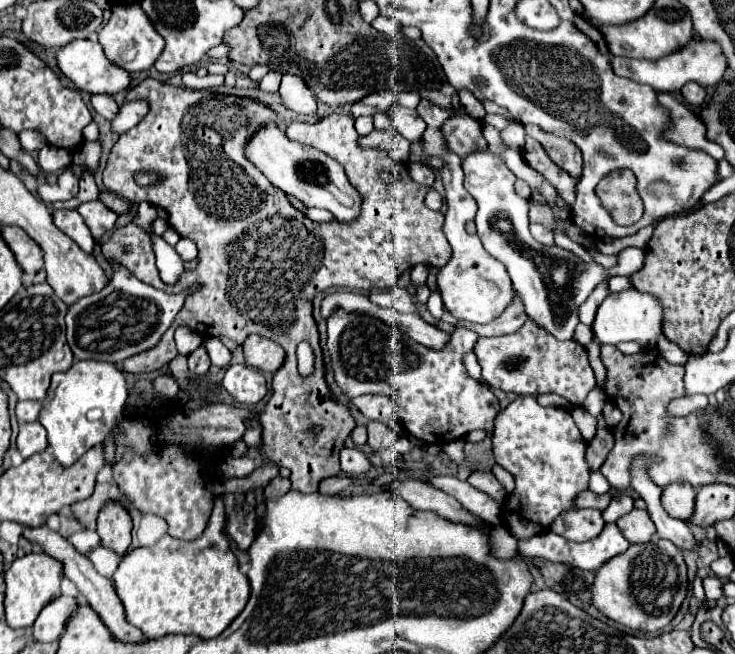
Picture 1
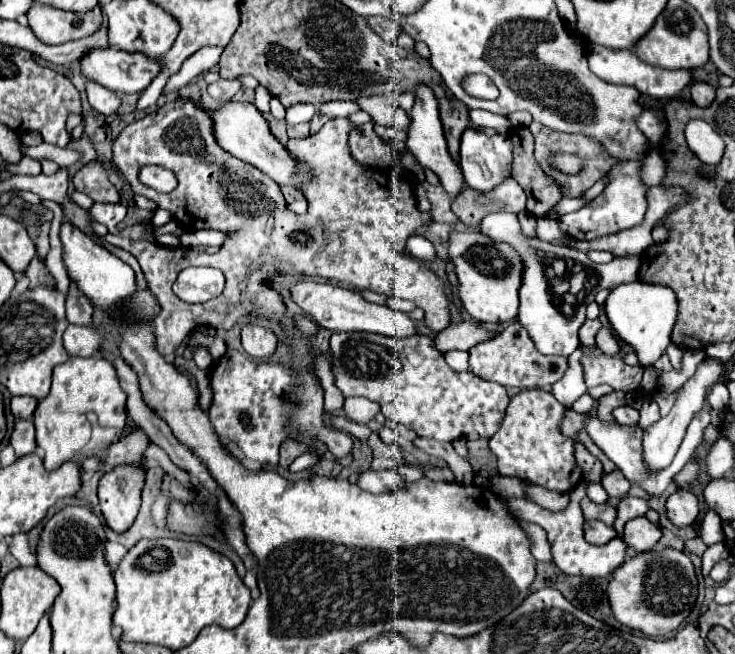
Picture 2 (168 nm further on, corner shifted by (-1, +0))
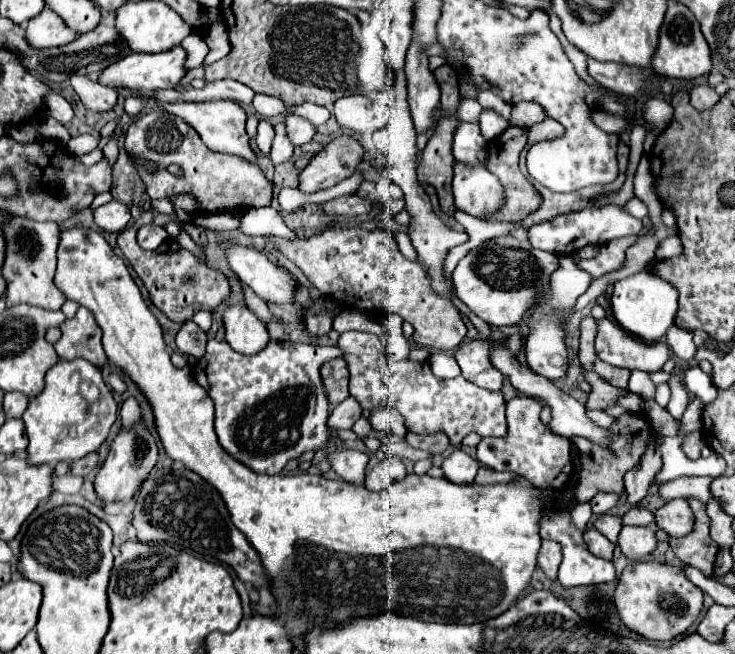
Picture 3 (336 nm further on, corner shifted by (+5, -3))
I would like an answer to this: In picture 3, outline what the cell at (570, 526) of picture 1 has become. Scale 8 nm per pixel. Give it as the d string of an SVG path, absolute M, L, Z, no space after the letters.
M588 529L584 533L584 541L586 541L586 545L588 545L588 549L590 549L592 555L602 557L602 559L612 559L614 545L602 533L598 533L596 529Z

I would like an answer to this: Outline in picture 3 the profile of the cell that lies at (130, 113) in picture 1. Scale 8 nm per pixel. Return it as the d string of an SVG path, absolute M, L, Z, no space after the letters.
M190 33L180 45L188 51L188 71L202 65L204 57L208 55L208 47L206 47L204 39L198 33Z

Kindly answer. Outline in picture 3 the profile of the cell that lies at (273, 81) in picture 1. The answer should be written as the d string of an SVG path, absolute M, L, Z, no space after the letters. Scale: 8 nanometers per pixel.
M260 121L258 135L256 135L256 147L258 147L258 151L268 155L270 147L272 147L272 139L274 139L274 127L268 121Z

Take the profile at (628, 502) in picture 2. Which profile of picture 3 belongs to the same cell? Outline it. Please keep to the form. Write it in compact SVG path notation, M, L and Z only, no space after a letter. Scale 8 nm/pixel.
M632 507L624 517L622 517L622 523L624 525L642 525L642 527L648 527L652 525L654 521L654 513L644 509L644 507Z

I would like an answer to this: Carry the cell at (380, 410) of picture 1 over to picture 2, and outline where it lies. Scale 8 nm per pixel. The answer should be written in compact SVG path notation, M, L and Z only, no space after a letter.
M346 398L344 414L348 420L358 424L368 424L380 412L380 404L368 398Z

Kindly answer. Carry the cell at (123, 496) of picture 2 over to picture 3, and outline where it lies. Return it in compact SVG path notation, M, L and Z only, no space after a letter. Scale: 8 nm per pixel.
M140 419L136 425L132 425L130 429L120 427L118 435L114 437L112 445L110 445L110 453L102 465L102 469L96 475L94 487L100 499L108 501L116 501L116 499L130 499L136 495L136 487L140 487L140 483L148 477L148 473L152 471L152 467L158 461L158 445L154 435L148 431L148 427L144 425L144 421Z

